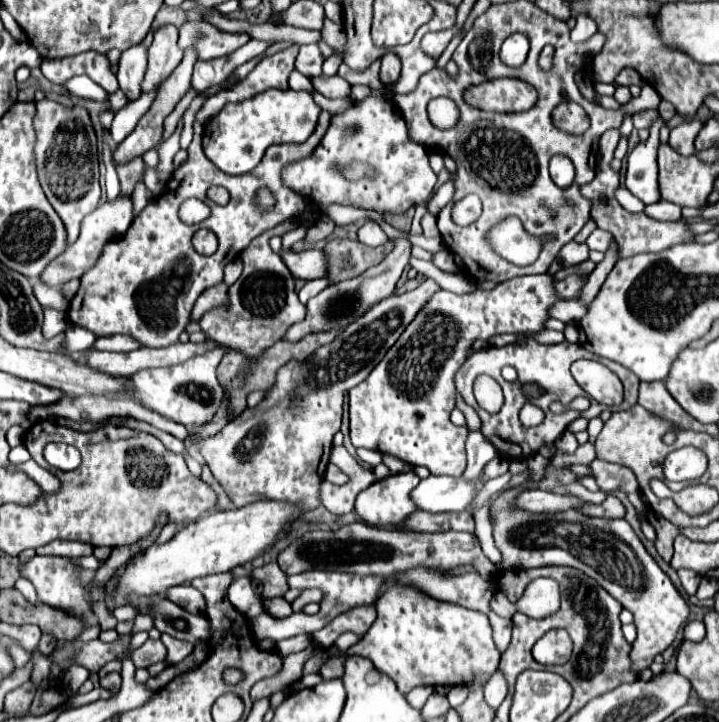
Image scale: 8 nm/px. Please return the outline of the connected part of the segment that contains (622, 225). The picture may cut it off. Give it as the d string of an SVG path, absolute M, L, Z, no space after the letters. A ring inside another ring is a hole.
M618 130L606 132L600 138L600 156L598 156L598 168L596 168L596 178L592 180L592 184L584 184L580 186L580 192L584 198L588 198L592 202L592 220L598 224L598 228L612 232L616 246L618 246L618 258L630 258L634 254L640 252L660 252L670 248L672 244L692 244L694 242L694 232L688 228L686 222L678 220L678 222L658 222L648 218L646 214L632 214L628 210L624 210L618 200L616 200L616 190L620 186L620 176L618 172L612 170L610 162L612 162L612 154L618 146L620 134Z

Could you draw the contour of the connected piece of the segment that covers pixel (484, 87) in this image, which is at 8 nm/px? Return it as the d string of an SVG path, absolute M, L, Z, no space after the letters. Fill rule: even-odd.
M500 78L468 88L466 100L474 108L482 110L524 112L536 104L538 90L532 90L532 84L518 78Z

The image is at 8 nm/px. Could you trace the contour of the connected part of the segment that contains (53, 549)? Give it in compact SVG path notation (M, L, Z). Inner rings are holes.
M56 540L56 542L50 542L42 548L36 550L36 554L46 554L46 556L68 556L68 558L80 558L80 556L90 556L94 550L90 544L78 542L78 541L67 541L67 540Z

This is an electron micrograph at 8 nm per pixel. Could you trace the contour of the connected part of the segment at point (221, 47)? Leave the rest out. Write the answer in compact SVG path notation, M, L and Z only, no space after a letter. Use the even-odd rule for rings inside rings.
M188 18L180 26L178 44L182 48L196 46L198 54L200 54L200 60L211 60L231 54L248 40L250 40L250 36L246 32L238 32L238 34L220 32L204 20L190 20Z

